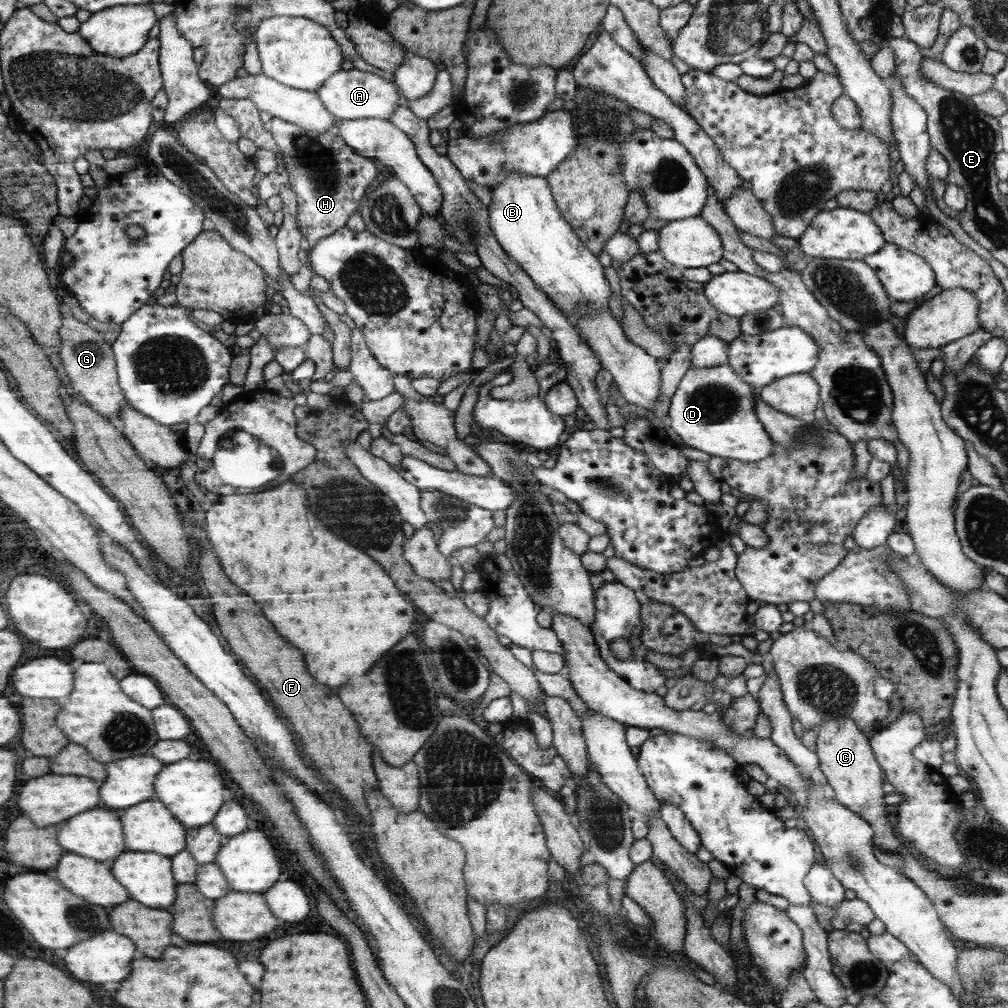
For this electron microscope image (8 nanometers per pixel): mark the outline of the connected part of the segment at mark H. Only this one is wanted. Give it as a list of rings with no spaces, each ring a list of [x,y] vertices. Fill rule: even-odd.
[[[276,117],[265,122],[265,127],[272,132],[291,176],[291,186],[297,196],[297,219],[302,233],[300,246],[309,251],[320,240],[346,227],[360,200],[366,198],[366,188],[376,180],[378,166],[370,157],[356,153],[334,132],[312,132]]]

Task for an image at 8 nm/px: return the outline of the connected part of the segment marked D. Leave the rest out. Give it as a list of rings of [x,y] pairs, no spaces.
[[[727,362],[704,370],[691,366],[682,377],[671,398],[667,414],[672,421],[670,426],[689,447],[701,450],[711,456],[722,456],[744,462],[758,462],[767,459],[775,451],[775,445],[757,417],[755,398],[753,397],[757,396],[757,393],[757,389],[748,384]]]

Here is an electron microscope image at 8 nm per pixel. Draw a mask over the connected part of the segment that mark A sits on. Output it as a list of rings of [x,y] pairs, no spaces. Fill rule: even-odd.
[[[340,70],[332,76],[318,91],[320,100],[327,105],[339,120],[382,119],[391,120],[391,116],[406,102],[398,96],[399,90],[392,81],[384,80],[375,73],[360,70]]]

